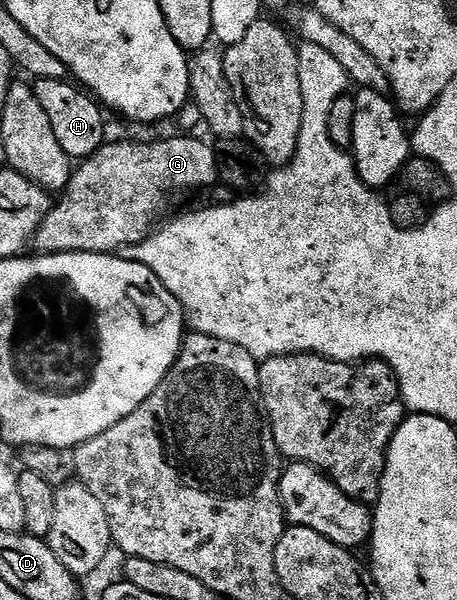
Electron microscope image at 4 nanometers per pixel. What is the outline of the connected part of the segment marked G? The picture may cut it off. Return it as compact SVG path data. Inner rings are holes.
M164 138L161 142L112 142L101 146L97 154L92 154L89 158L83 159L73 169L72 178L68 181L68 185L64 187L62 193L59 195L58 201L49 210L48 214L42 220L42 224L36 230L34 239L34 246L41 254L61 254L64 250L70 252L86 252L87 254L116 254L121 248L125 246L132 246L136 242L147 238L149 234L153 233L154 227L157 225L156 217L164 210L164 201L167 200L171 194L180 194L183 190L204 190L207 186L215 187L218 182L218 154L215 149L212 150L200 138Z

